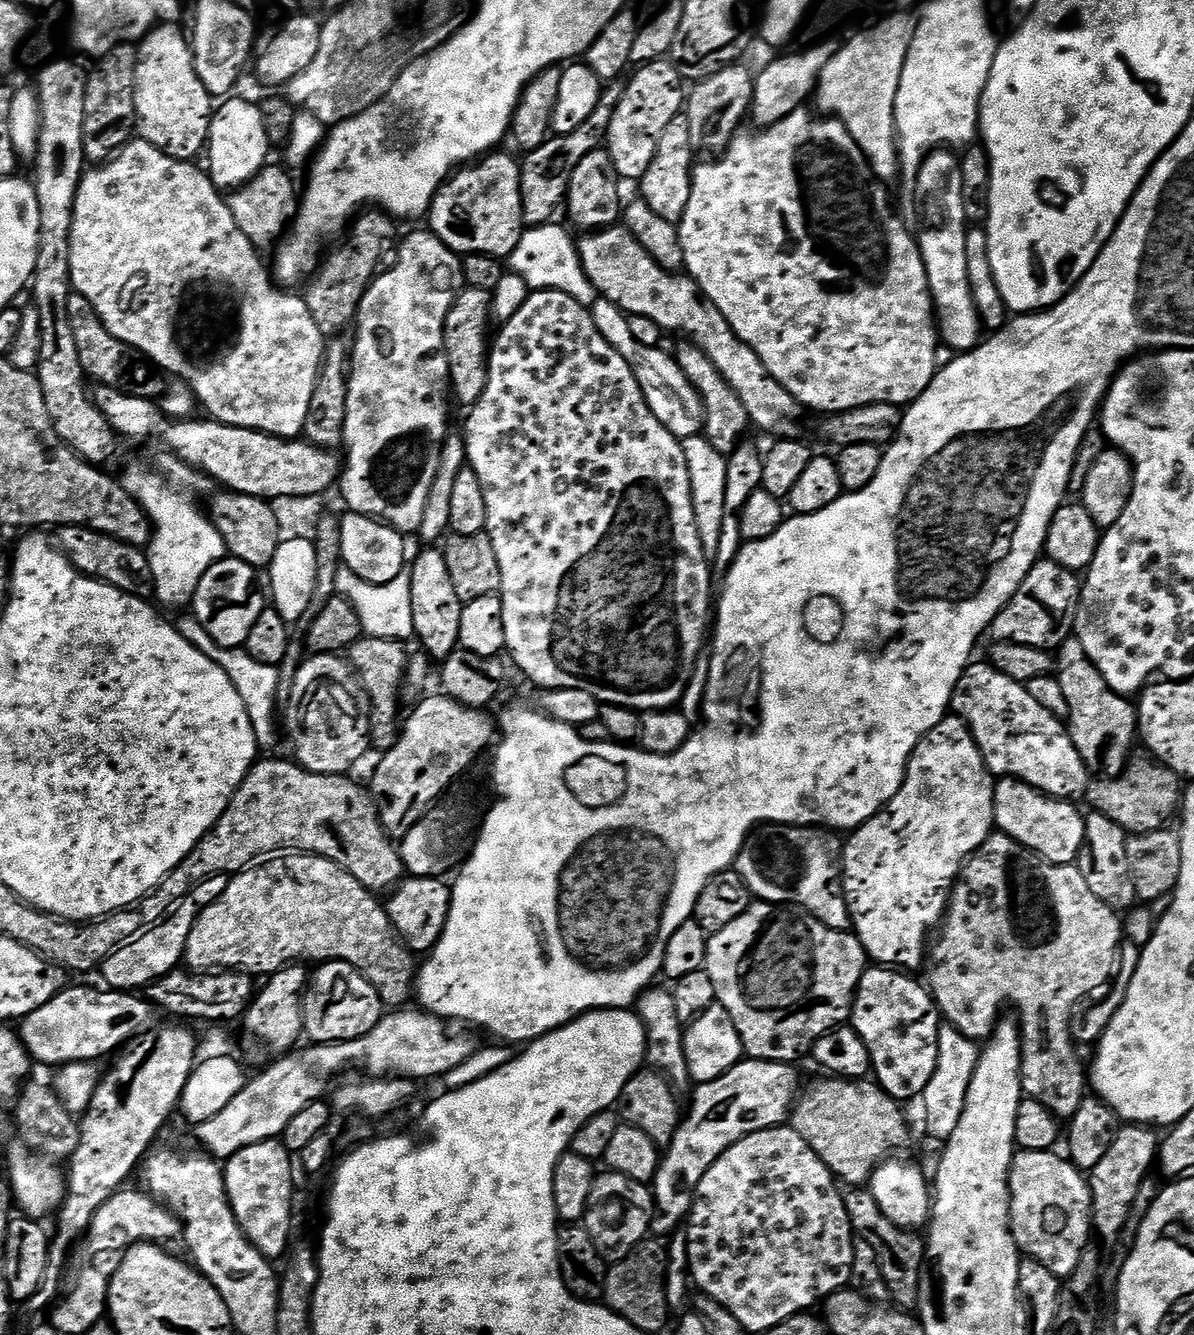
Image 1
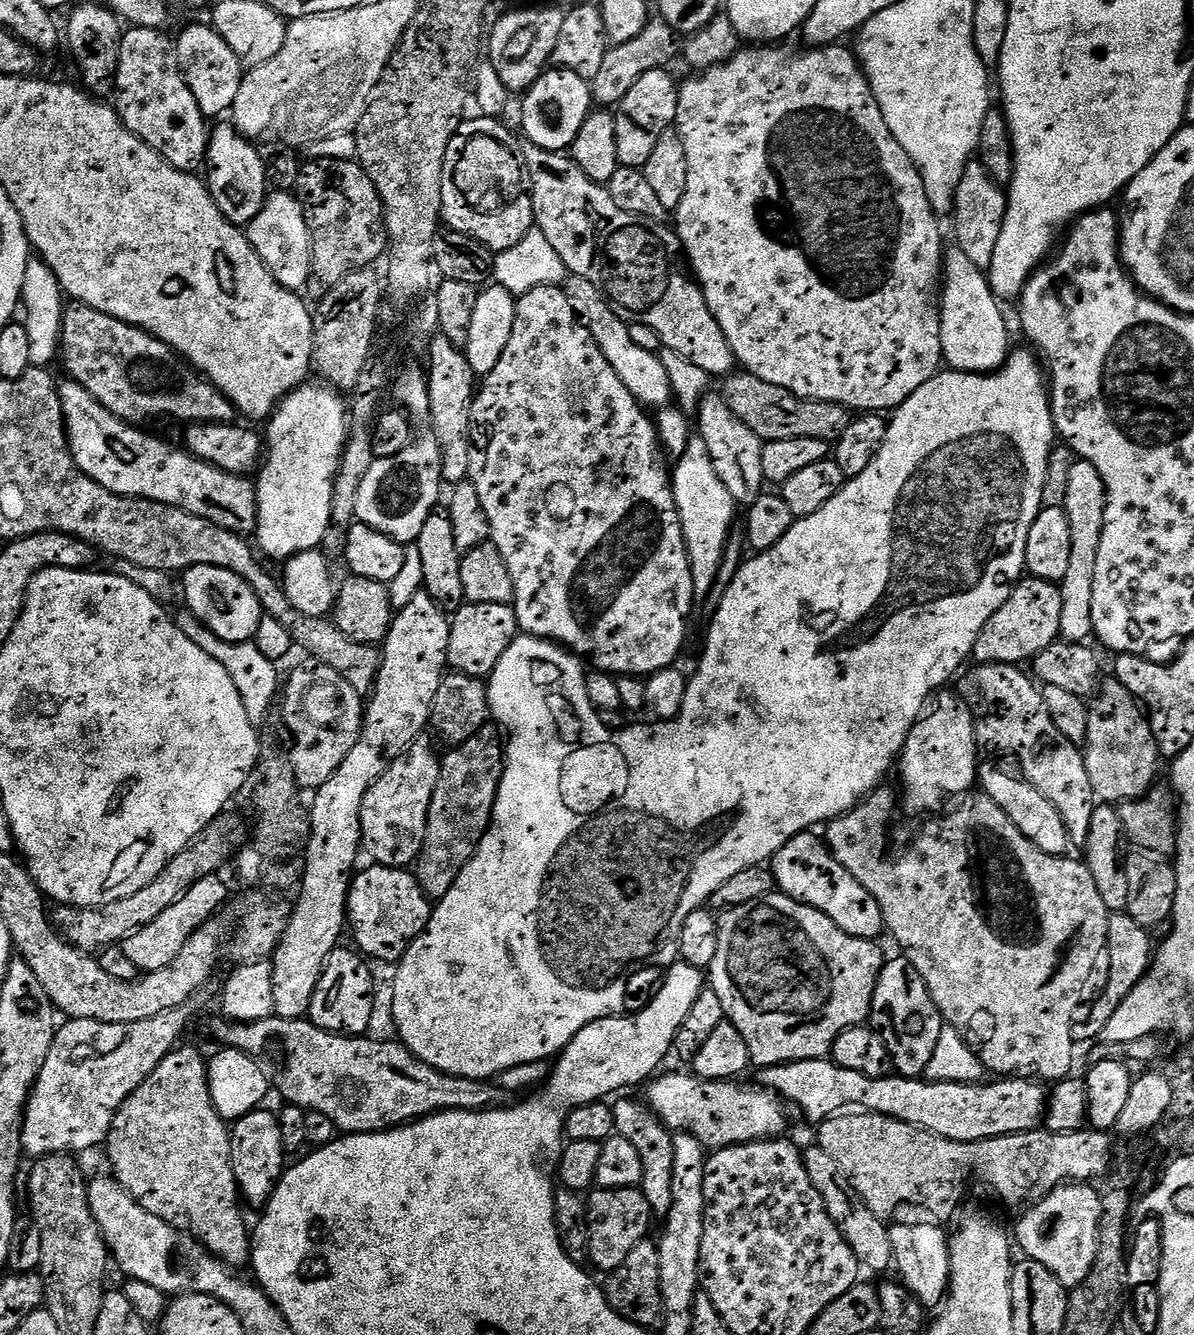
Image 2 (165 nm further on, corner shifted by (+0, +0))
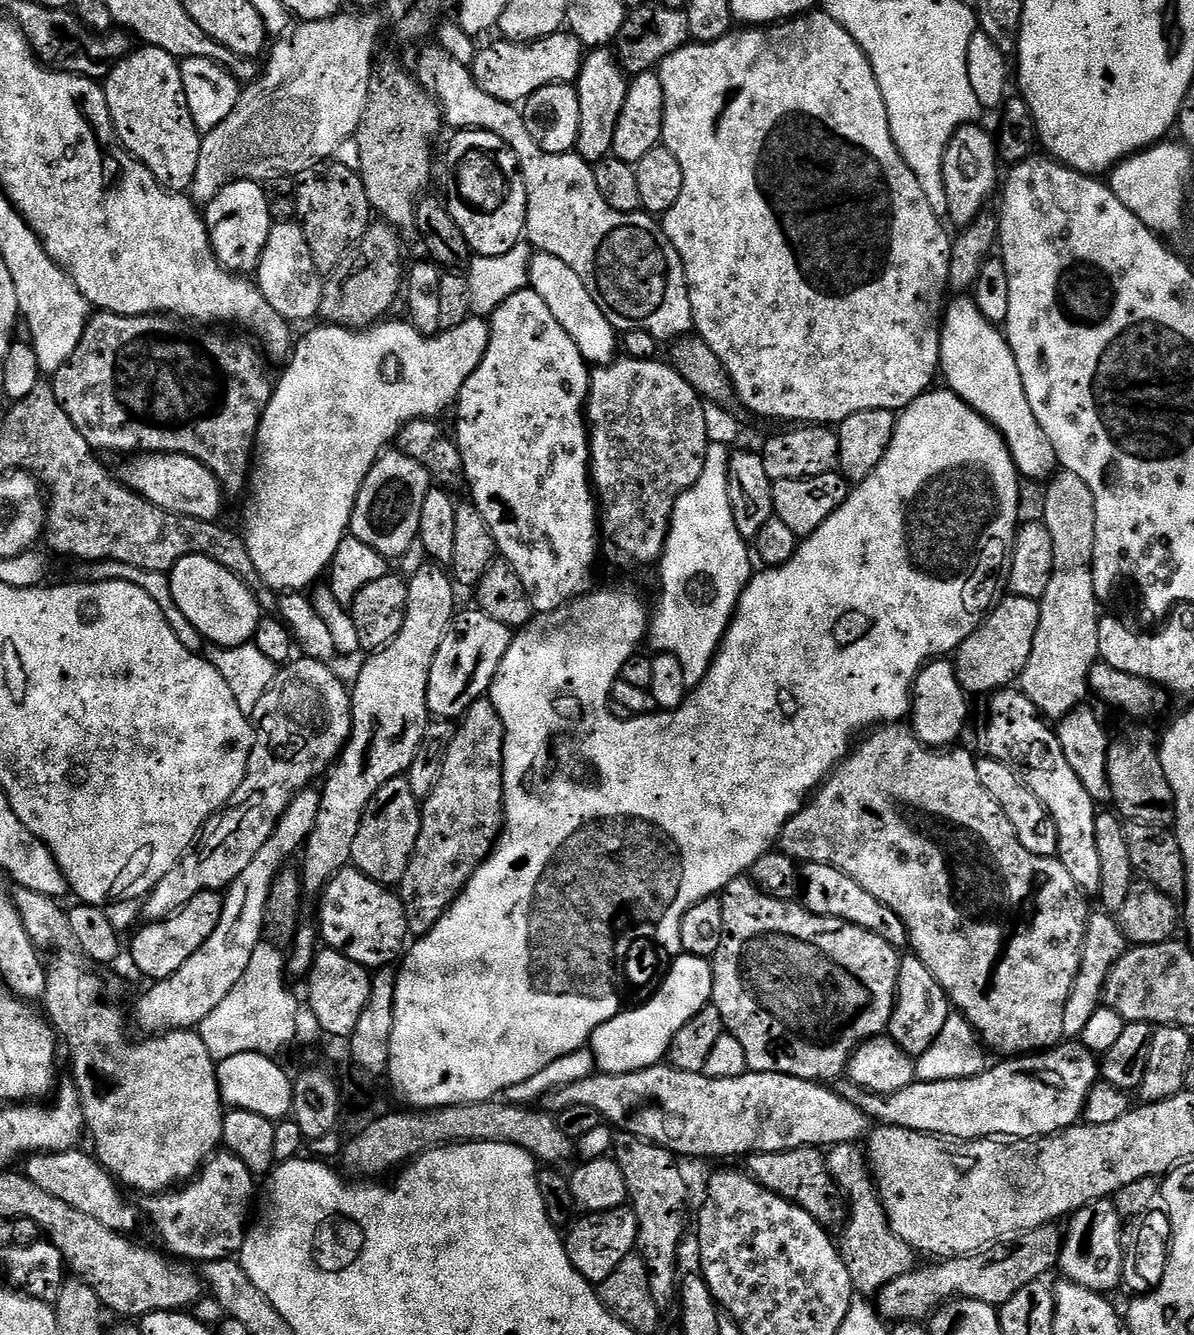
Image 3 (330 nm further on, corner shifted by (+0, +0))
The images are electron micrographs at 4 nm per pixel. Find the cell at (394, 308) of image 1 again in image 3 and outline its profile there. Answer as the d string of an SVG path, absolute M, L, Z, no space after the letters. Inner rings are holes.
M381 455L368 471L352 511L350 532L384 556L401 558L420 535L422 502L430 487L430 473L408 456L388 455Z

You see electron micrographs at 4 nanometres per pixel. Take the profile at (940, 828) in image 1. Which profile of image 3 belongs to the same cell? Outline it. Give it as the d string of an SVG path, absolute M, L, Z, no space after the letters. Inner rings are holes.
M933 658L924 665L912 683L910 727L923 744L930 748L947 749L955 745L968 724L969 693L958 682L956 665L948 658Z

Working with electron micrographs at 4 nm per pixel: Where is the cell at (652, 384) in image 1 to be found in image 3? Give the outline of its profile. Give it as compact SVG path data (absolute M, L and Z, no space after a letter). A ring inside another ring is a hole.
M536 252L529 266L528 283L531 291L538 293L542 302L550 306L550 314L558 318L558 326L562 326L562 330L566 330L566 334L574 338L582 358L587 360L589 365L603 366L617 359L617 329L613 328L606 314L602 314L598 302L590 294L590 290L586 290L582 278L578 278L578 274L574 274L574 270L570 270L570 266L562 262L562 258L554 258L545 252Z

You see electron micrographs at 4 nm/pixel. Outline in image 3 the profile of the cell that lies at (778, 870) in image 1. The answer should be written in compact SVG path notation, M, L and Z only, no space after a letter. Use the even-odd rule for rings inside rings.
M829 864L803 865L802 903L809 912L819 916L838 918L862 926L866 930L878 934L878 938L890 942L890 946L897 950L903 949L902 946L905 947L908 944L908 931L902 918L898 918L898 914L894 914L894 910L890 910L890 906L882 906L870 894L866 894L866 890L862 890L862 886L858 886L858 882L854 882L854 878L842 874L842 870Z

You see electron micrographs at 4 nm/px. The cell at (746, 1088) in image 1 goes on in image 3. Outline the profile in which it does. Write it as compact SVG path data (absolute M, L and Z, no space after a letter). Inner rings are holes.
M1064 1042L1059 1046L1047 1049L1035 1054L1025 1054L1019 1058L1004 1058L999 1061L1001 1064L985 1067L984 1071L977 1076L972 1076L968 1080L939 1080L938 1082L926 1082L925 1080L916 1080L910 1086L898 1090L889 1096L883 1096L877 1092L867 1092L864 1088L859 1088L851 1082L844 1082L839 1085L838 1091L842 1098L846 1098L858 1110L862 1110L868 1115L869 1121L879 1122L881 1125L890 1128L905 1128L915 1132L925 1132L931 1136L947 1136L949 1140L983 1140L985 1138L1011 1138L1013 1140L1032 1140L1036 1136L1053 1136L1056 1132L1065 1132L1073 1127L1083 1117L1084 1107L1088 1101L1090 1090L1098 1079L1098 1060L1093 1053L1089 1052L1080 1042Z

